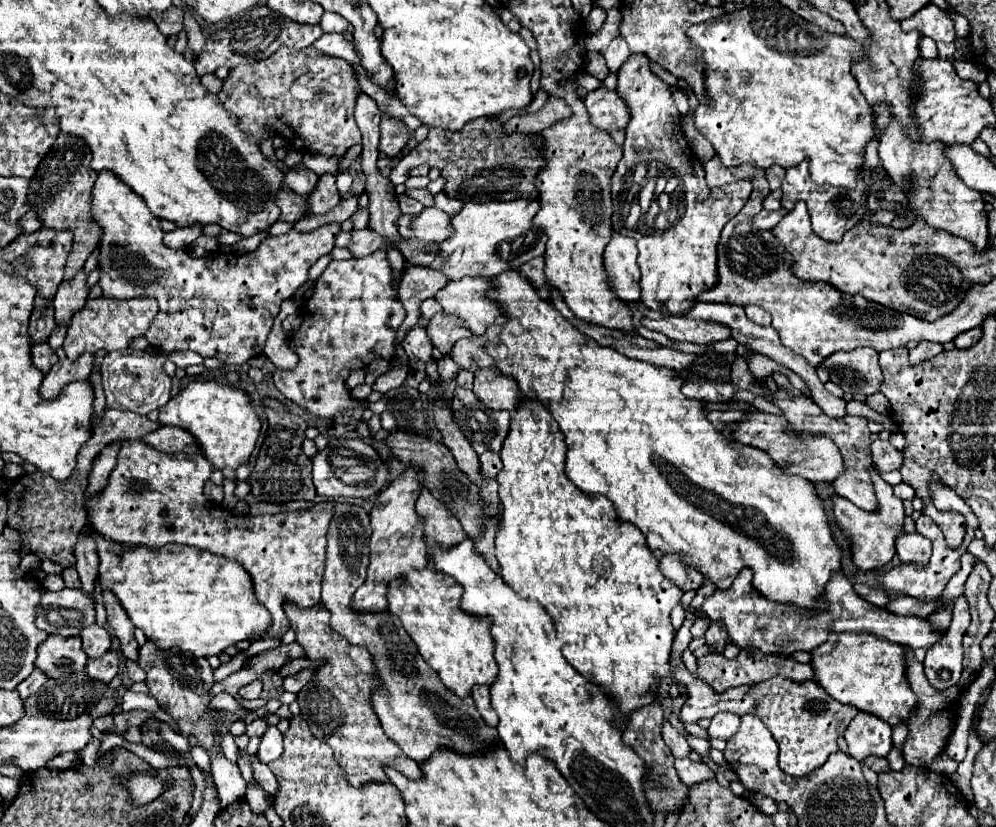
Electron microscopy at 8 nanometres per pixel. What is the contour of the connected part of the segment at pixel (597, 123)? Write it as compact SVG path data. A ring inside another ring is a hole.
M605 86L585 96L585 108L589 112L591 124L597 130L605 130L605 132L623 130L625 124L629 122L629 110L625 102L619 98L615 90L607 90Z

